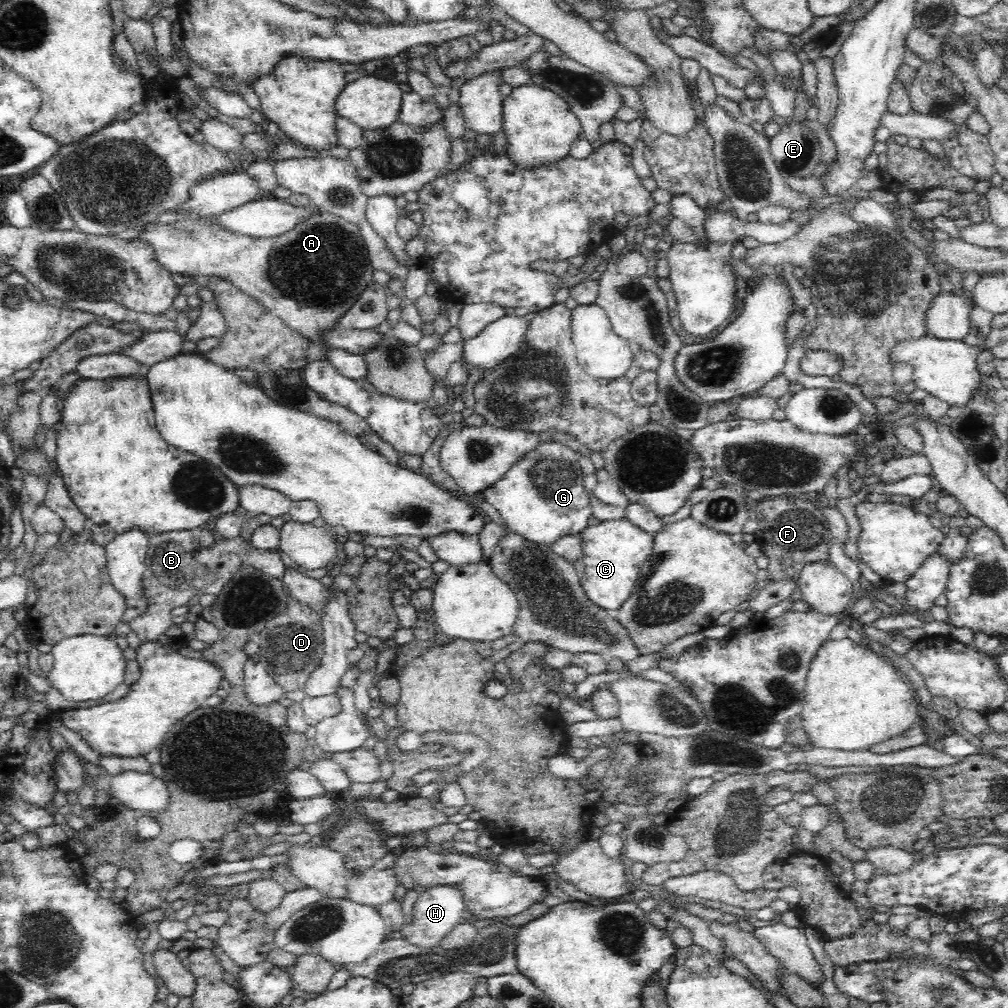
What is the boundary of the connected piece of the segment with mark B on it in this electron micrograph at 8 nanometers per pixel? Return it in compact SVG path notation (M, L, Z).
M190 530L150 536L142 585L151 608L146 615L130 624L132 632L140 639L140 644L158 642L168 625L172 624L171 613L174 608L188 606L190 599L196 595L217 595L242 563L250 563L250 566L281 580L289 568L277 551L262 552L254 548L250 542L244 542L239 536L234 540L221 538L216 544L212 543L212 546L203 546L198 539L194 539Z

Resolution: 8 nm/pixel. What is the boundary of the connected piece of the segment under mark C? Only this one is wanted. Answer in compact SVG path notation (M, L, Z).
M624 517L586 528L581 540L585 570L579 581L586 596L603 610L620 611L638 585L641 566L653 553L654 537Z

